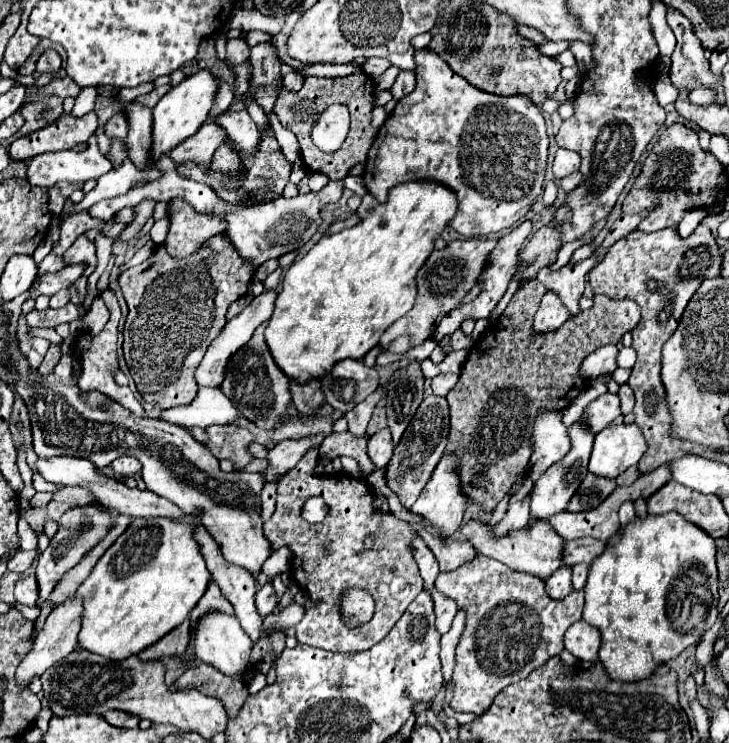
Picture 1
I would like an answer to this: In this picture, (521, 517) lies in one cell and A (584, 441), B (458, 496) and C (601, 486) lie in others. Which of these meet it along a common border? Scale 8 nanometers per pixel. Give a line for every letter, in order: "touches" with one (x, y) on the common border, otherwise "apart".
A: touches (529, 506)
B: apart
C: apart

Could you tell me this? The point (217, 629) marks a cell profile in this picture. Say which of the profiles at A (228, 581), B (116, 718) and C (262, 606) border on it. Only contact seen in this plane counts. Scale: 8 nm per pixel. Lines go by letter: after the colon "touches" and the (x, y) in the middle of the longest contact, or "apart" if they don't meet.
A: touches (242, 627)
B: apart
C: apart

